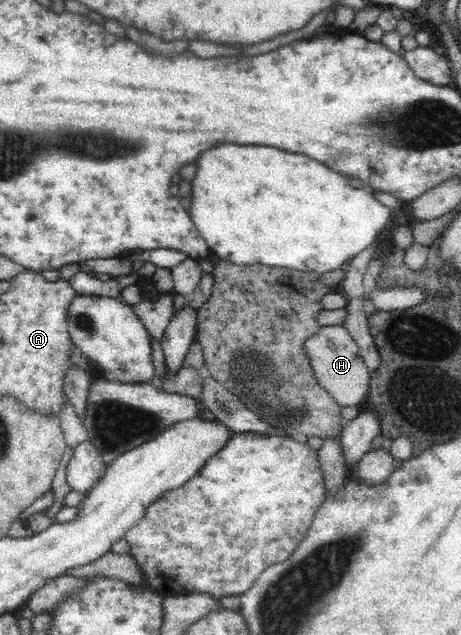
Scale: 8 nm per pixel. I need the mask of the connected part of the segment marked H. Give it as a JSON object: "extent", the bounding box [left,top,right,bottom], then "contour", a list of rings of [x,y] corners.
{"extent":[302,324,371,406],"contour":[[[340,324],[322,327],[318,333],[309,336],[302,345],[305,357],[309,360],[316,382],[339,404],[362,406],[371,385],[371,374],[359,353],[359,346],[350,333]]]}

